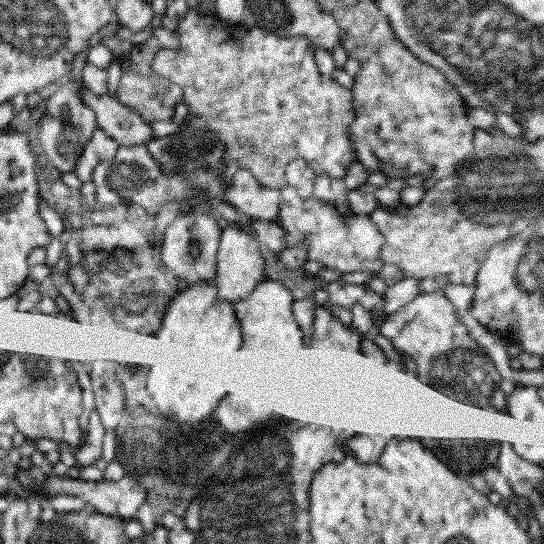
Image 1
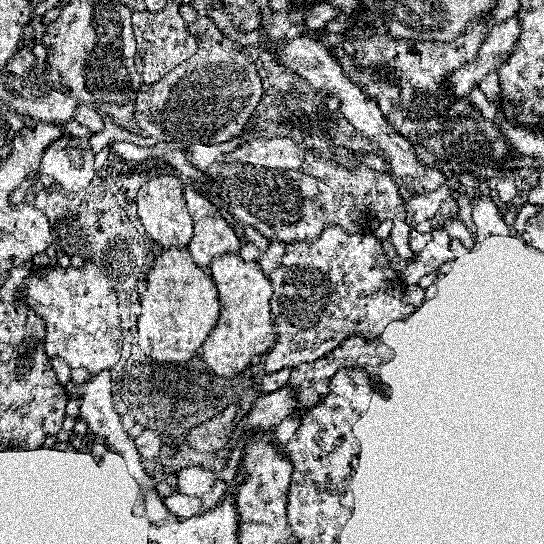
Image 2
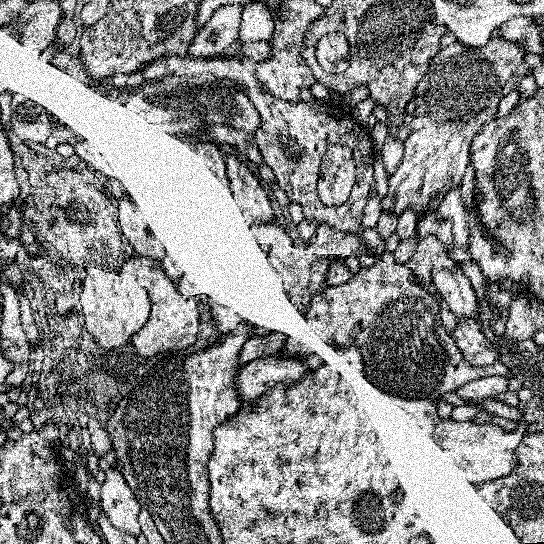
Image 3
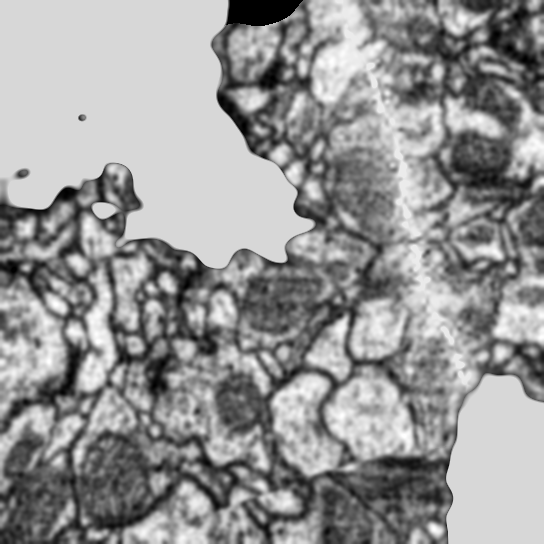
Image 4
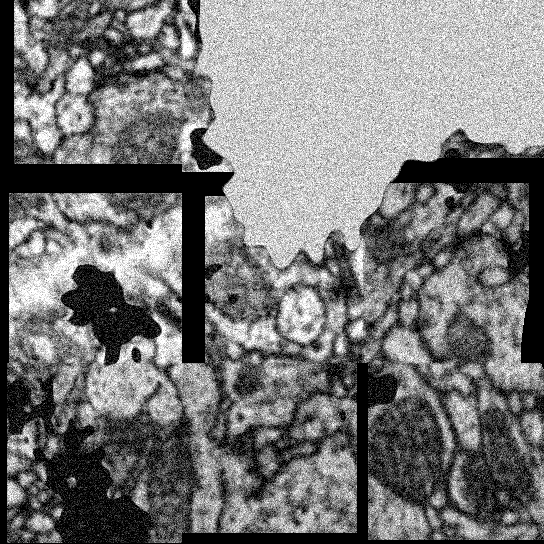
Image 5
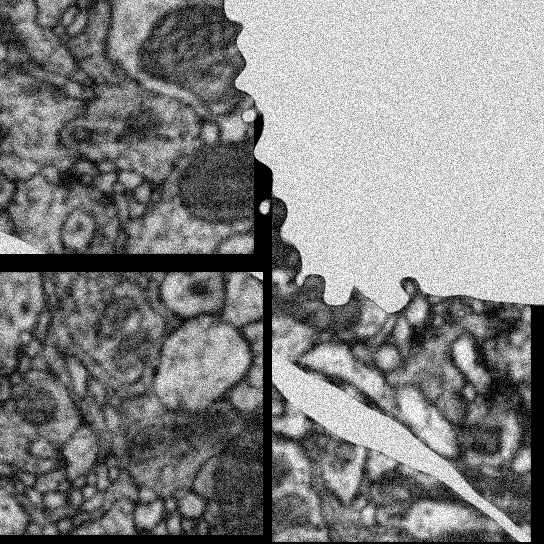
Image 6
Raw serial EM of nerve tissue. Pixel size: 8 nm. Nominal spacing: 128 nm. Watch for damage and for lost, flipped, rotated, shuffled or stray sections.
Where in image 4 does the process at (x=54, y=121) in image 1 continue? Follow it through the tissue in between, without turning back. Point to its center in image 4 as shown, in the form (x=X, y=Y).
(x=481, y=239)

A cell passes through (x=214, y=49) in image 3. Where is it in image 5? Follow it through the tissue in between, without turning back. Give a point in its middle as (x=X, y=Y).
(x=193, y=94)

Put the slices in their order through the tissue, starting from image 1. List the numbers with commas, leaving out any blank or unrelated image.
1, 6, 3, 5, 4, 2

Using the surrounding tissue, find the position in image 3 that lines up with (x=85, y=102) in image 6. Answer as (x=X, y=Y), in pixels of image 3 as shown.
(x=334, y=3)

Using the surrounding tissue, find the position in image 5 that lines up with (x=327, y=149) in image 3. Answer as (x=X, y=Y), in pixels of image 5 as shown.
(x=288, y=292)

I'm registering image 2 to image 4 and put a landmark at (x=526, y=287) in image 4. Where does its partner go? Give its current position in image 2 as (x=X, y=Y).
(x=18, y=203)

